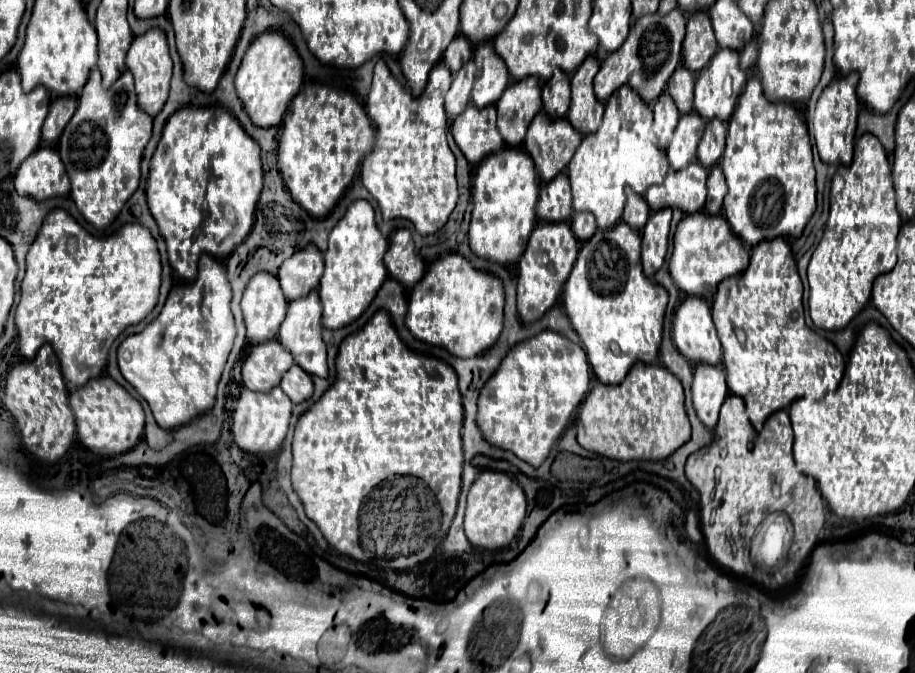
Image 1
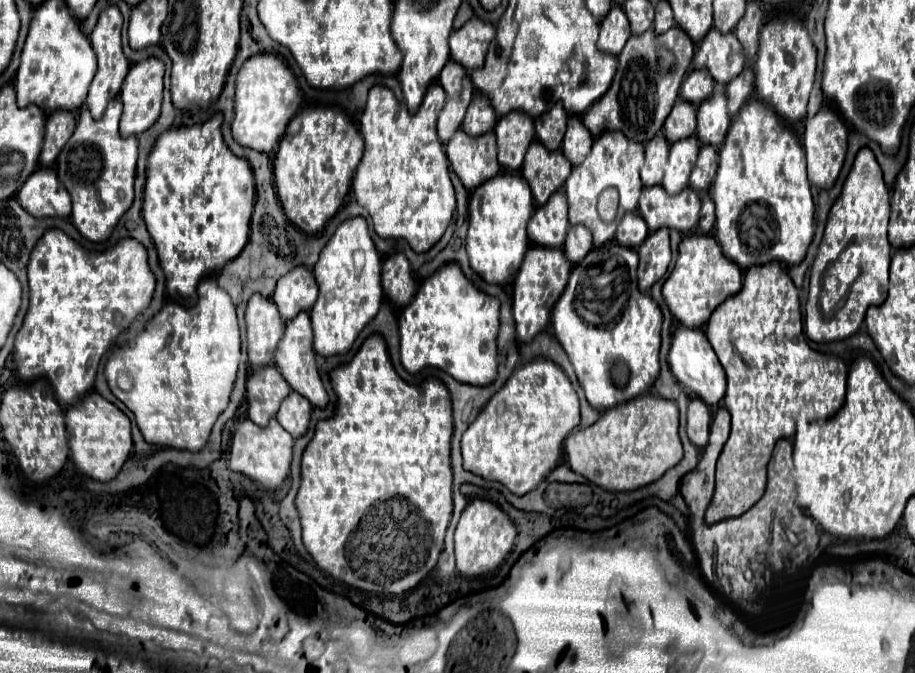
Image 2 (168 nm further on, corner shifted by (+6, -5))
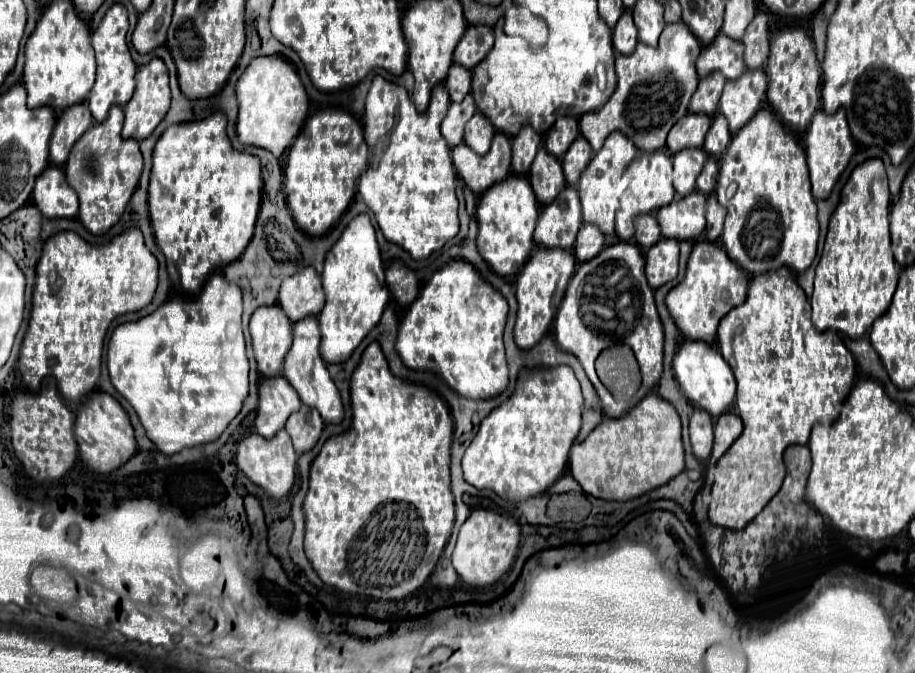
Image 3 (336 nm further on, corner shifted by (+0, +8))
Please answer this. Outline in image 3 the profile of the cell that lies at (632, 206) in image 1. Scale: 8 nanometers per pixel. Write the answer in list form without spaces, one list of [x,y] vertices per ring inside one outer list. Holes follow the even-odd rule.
[[[639,214],[635,220],[635,234],[633,240],[647,250],[647,246],[653,246],[661,238],[661,228],[657,226],[657,220],[651,214]]]

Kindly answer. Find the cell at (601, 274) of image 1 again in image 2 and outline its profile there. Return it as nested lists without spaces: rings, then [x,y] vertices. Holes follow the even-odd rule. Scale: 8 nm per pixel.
[[[609,243],[609,245],[593,249],[581,263],[577,263],[573,267],[567,289],[553,307],[553,315],[551,315],[553,335],[559,341],[559,345],[563,347],[563,351],[567,353],[573,369],[585,389],[587,401],[597,411],[603,411],[603,409],[607,411],[611,407],[617,407],[619,401],[627,403],[629,399],[635,399],[635,397],[647,393],[659,375],[659,347],[661,347],[663,315],[661,315],[659,307],[655,305],[655,301],[647,293],[641,293],[637,289],[637,275],[635,275],[637,263],[639,263],[637,251],[633,251],[629,247],[621,247],[619,243]],[[583,359],[625,361],[631,369],[629,385],[625,389],[615,389],[613,383],[607,379],[607,367],[615,361],[583,361]]]

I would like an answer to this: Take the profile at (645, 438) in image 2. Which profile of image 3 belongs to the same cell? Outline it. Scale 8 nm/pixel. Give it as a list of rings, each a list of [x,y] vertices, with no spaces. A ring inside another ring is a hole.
[[[649,392],[631,414],[621,418],[603,418],[599,426],[579,444],[571,446],[569,472],[581,488],[605,500],[637,498],[677,476],[685,468],[685,450],[681,440],[681,420],[673,404],[655,392]]]

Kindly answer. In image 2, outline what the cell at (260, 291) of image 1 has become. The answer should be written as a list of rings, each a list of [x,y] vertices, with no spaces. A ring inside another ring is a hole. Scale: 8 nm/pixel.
[[[253,295],[245,311],[247,341],[249,341],[249,363],[253,367],[273,365],[273,355],[283,339],[285,323],[279,317],[277,305],[271,299]]]

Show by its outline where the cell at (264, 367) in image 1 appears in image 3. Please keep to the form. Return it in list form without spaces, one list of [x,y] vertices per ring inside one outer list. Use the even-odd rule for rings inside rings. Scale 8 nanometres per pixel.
[[[279,374],[263,378],[259,384],[259,408],[255,418],[255,430],[265,438],[271,438],[277,430],[285,426],[289,414],[299,410],[301,398],[289,382]]]

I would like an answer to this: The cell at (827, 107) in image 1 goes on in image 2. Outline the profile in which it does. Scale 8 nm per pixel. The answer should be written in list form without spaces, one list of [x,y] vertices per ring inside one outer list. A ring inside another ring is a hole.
[[[821,109],[815,117],[805,121],[803,149],[807,155],[807,173],[811,185],[817,189],[831,189],[845,161],[847,151],[847,125],[833,109]]]

